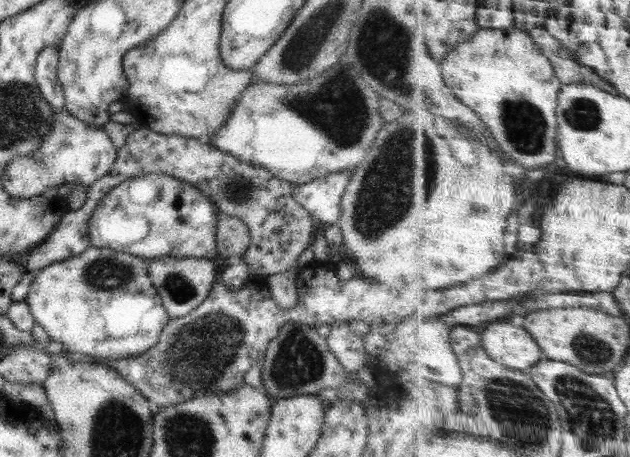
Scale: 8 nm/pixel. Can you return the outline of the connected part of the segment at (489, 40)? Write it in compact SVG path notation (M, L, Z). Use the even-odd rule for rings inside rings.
M512 26L510 29L482 29L472 40L460 43L450 54L441 62L443 65L444 79L447 84L455 89L456 96L463 100L470 108L474 108L479 113L480 118L494 132L496 141L500 142L500 147L504 152L508 152L511 158L518 164L528 169L542 168L556 162L558 160L559 144L559 100L563 92L565 84L559 79L559 74L556 73L555 65L552 64L551 57L543 52L543 49L534 42L532 36L524 30L518 30L517 26Z

